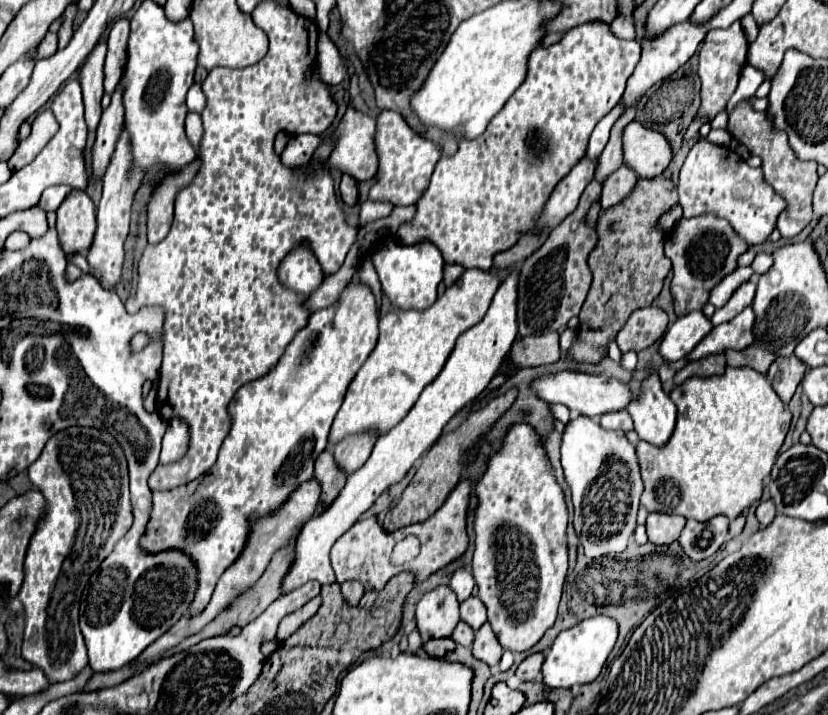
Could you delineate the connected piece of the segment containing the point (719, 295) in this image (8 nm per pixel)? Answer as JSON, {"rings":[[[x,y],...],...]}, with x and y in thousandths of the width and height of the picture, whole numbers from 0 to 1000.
{"rings":[[[890,373],[885,382],[876,385],[856,410],[856,421],[864,427],[864,429],[871,429],[876,427],[876,421],[883,415],[883,410],[902,390],[907,390],[909,379],[907,373]]]}

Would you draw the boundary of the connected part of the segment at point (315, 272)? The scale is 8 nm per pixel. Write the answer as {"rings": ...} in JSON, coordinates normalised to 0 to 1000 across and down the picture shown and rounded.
{"rings":[[[371,337],[359,340],[337,371],[337,393],[342,401],[373,415],[393,393],[390,373]]]}

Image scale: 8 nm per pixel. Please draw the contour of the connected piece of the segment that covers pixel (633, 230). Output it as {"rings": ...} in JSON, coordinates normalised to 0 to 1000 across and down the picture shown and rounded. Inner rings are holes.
{"rings":[[[803,248],[772,250],[767,264],[750,284],[745,284],[743,290],[736,290],[726,298],[723,312],[721,312],[723,337],[721,337],[719,348],[711,354],[711,362],[709,362],[711,376],[716,382],[716,396],[714,396],[714,404],[711,404],[711,413],[709,413],[707,424],[704,424],[704,432],[699,438],[699,443],[702,443],[699,471],[687,488],[687,497],[694,505],[709,505],[709,508],[726,505],[733,497],[736,474],[748,466],[748,460],[755,455],[757,443],[767,432],[786,427],[789,418],[796,413],[796,407],[801,401],[801,390],[806,387],[806,382],[810,376],[810,365],[801,354],[803,329],[791,317],[791,312],[815,284],[818,284],[818,267],[815,267],[815,262],[808,250],[803,250]]]}

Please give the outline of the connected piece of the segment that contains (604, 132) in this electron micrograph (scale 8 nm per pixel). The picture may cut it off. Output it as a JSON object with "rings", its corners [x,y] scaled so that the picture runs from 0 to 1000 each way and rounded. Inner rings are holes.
{"rings":[[[745,147],[740,155],[736,155],[723,172],[721,172],[721,178],[716,180],[716,186],[714,186],[714,192],[711,192],[711,203],[709,203],[709,214],[707,214],[707,220],[711,222],[721,222],[723,217],[726,217],[726,211],[731,208],[731,203],[733,203],[733,197],[736,197],[736,183],[738,183],[738,178],[740,178],[740,172],[750,164],[750,158],[752,158],[752,152],[750,152],[750,147]]]}

